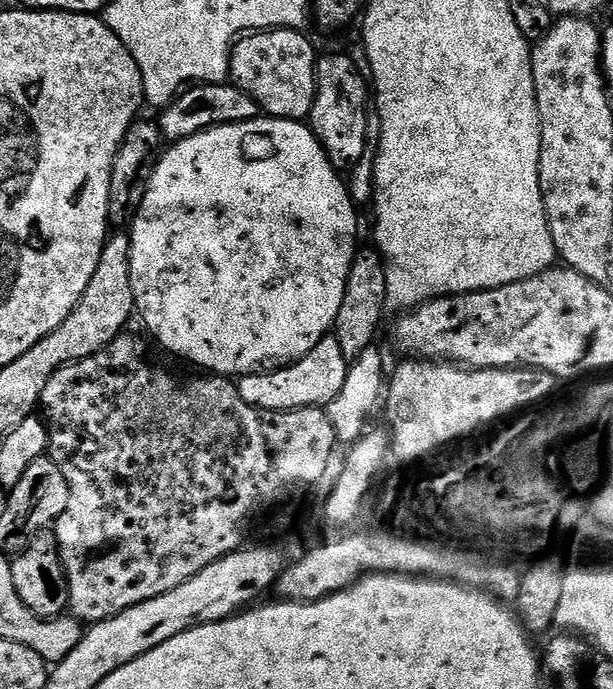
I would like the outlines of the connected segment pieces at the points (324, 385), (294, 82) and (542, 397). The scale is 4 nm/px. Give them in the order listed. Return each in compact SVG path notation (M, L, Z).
M335 334L323 336L301 360L294 360L276 369L275 372L255 372L249 376L239 377L236 389L242 394L242 402L260 409L262 412L293 412L299 408L324 408L330 405L338 394L346 378L350 362L342 354Z
M274 28L244 34L233 43L232 54L228 57L228 71L231 83L241 88L254 102L258 102L261 113L277 120L307 121L312 115L316 97L316 62L318 51L304 37L305 33L291 28Z
M404 358L393 372L391 369L390 379L386 384L390 450L398 452L400 457L418 456L422 452L427 452L428 448L452 439L452 436L464 435L464 432L479 427L479 424L495 419L501 412L507 412L517 404L525 404L530 408L547 401L547 396L555 390L556 384L558 384L557 377L551 376L549 372L537 372L526 368L471 369L439 360Z

